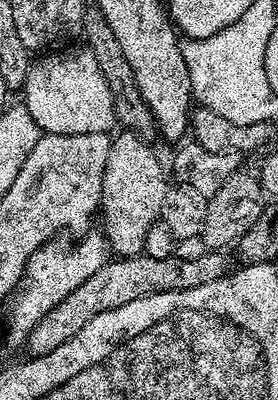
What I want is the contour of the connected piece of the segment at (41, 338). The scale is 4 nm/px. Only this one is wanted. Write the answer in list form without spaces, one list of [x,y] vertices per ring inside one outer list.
[[[208,250],[201,258],[182,259],[175,255],[167,258],[153,258],[146,254],[139,256],[123,256],[111,258],[87,282],[81,286],[75,286],[67,298],[43,318],[31,330],[27,341],[29,356],[42,356],[51,354],[55,346],[63,346],[67,338],[79,334],[95,314],[103,314],[107,310],[115,310],[119,306],[127,306],[127,302],[135,302],[135,298],[147,298],[151,294],[163,294],[164,292],[178,292],[179,290],[195,290],[195,286],[203,286],[207,282],[219,282],[219,278],[229,275],[231,265],[221,250]]]

